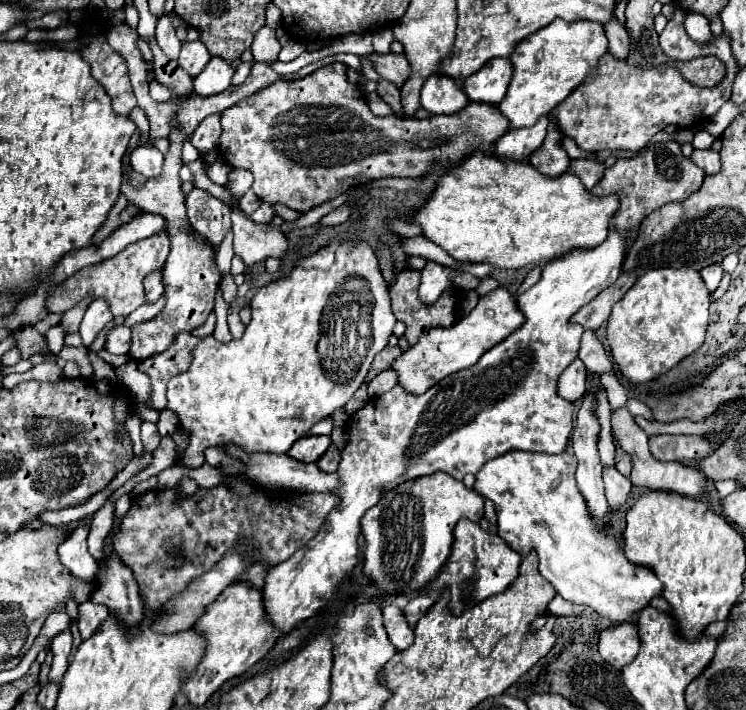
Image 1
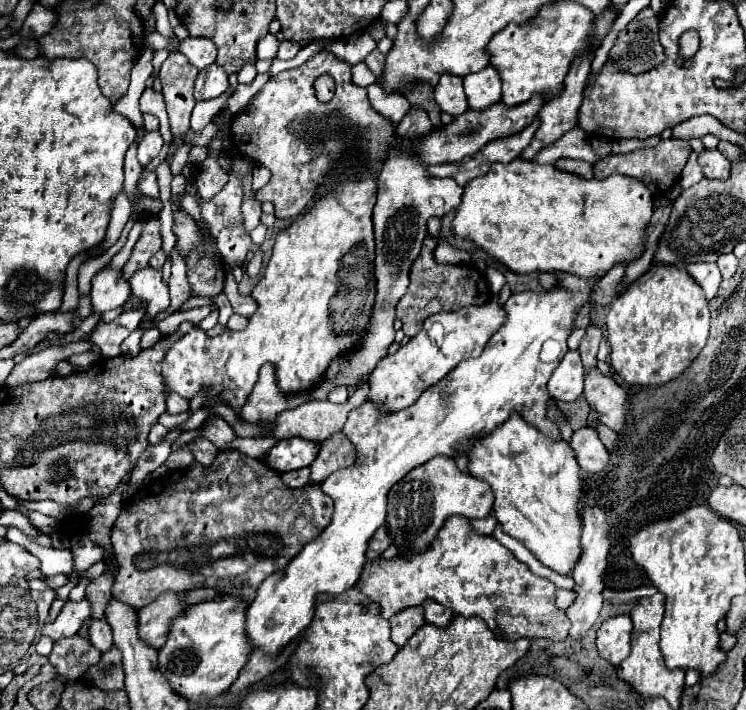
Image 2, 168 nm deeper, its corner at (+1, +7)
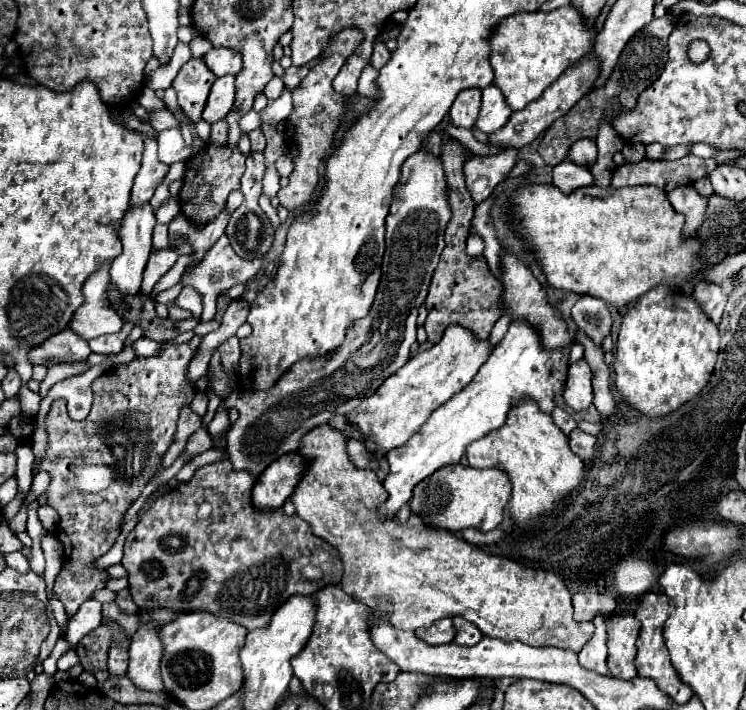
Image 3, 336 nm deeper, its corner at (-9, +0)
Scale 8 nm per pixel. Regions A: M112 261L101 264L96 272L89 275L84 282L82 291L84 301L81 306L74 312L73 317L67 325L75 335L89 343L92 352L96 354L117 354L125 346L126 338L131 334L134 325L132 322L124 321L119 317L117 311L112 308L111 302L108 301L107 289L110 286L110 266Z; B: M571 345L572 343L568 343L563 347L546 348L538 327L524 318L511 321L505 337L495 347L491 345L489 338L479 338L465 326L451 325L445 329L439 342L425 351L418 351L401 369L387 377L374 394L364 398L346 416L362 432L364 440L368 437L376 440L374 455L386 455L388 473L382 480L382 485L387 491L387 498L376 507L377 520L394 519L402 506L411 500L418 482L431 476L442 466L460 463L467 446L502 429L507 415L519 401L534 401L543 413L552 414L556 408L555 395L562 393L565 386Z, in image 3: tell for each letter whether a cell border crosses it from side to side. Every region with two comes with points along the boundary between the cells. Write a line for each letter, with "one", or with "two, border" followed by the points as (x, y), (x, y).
A: two, border (124, 321), (116, 332), (95, 336), (89, 342)
B: two, border (494, 347), (475, 375), (441, 403), (401, 446), (392, 447), (386, 455)

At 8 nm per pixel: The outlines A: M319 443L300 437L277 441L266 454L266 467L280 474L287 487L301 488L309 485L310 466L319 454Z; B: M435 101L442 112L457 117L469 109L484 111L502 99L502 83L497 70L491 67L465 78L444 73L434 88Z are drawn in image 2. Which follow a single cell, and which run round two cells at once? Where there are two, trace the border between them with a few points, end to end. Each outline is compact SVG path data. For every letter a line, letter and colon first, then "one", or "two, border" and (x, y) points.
A: two, border (309, 467), (301, 466), (294, 470), (285, 470), (280, 474)
B: two, border (463, 78), (463, 92), (469, 108)

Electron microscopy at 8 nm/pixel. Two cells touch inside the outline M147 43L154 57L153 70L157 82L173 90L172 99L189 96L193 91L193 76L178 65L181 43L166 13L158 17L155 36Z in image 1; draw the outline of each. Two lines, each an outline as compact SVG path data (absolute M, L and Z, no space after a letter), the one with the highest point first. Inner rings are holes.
M164 13L158 17L155 29L155 38L162 52L172 60L177 60L181 49L180 40L175 34L175 28L170 22L169 16Z
M155 36L147 41L154 57L154 74L160 85L173 90L172 99L189 96L193 91L193 76L183 70L177 60L172 60L162 52Z

